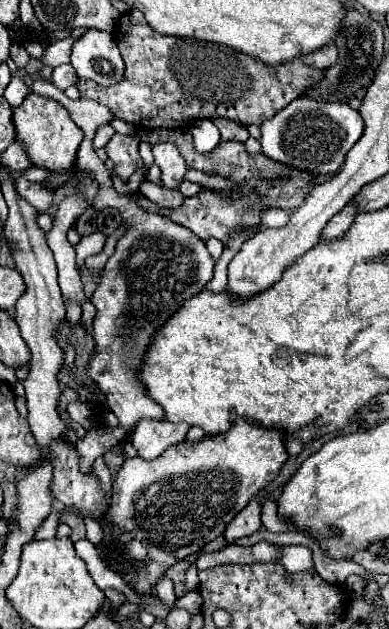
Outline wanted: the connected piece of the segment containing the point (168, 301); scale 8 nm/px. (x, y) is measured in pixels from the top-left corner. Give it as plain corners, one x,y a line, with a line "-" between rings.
47,79
33,81
31,91
61,103
69,111
73,121
83,129
85,137
79,147
75,165
83,171
95,173
95,179
99,183
99,193
93,199
93,205
97,209
103,209
103,207
119,209
123,215
123,225
125,225
125,235
117,241
115,253
105,263
99,287
95,289
91,297
91,303
95,305
97,315
93,321
93,333
91,333
95,339
95,351
89,359
87,375
93,379
93,383
97,383
99,391
107,397
109,409
113,413
119,413
117,427
111,427
111,429
101,427
101,429
87,431
87,435
79,439
75,445
79,453
81,473
91,473
95,459
105,455
113,445
121,443
121,439
127,437
127,431
131,431
139,419
165,417
163,407
157,407
157,403
149,399
147,387
141,381
141,367
159,327
165,325
169,317
175,311
179,311
179,307
187,299
203,291
205,285
213,279
215,261
209,255
205,243
195,233
181,227
179,223
173,223
171,219
163,215
141,211
129,195
119,195
113,189
107,167
97,157
91,145
95,129
113,119
111,111
105,105
93,99
73,101

